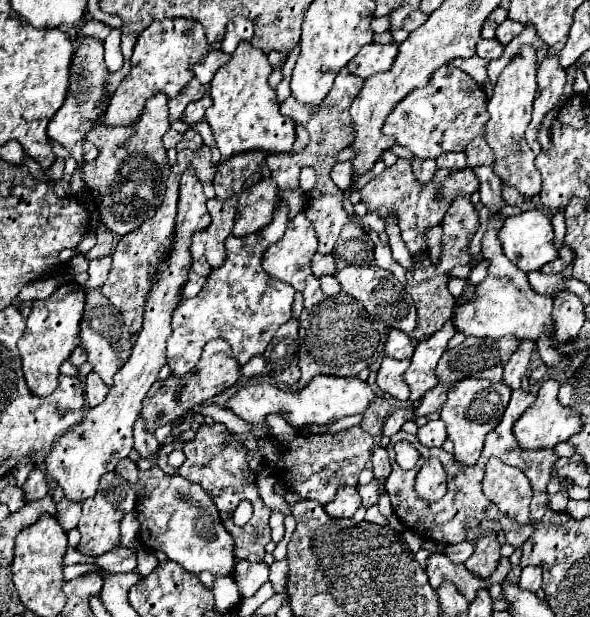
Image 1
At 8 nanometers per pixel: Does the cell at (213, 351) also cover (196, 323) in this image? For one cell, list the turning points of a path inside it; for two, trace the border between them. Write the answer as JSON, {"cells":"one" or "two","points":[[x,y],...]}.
{"cells":"two","points":[[182,376],[191,372],[200,361],[204,346],[210,340],[218,338],[228,342],[229,347],[232,349],[233,359],[241,367]]}

